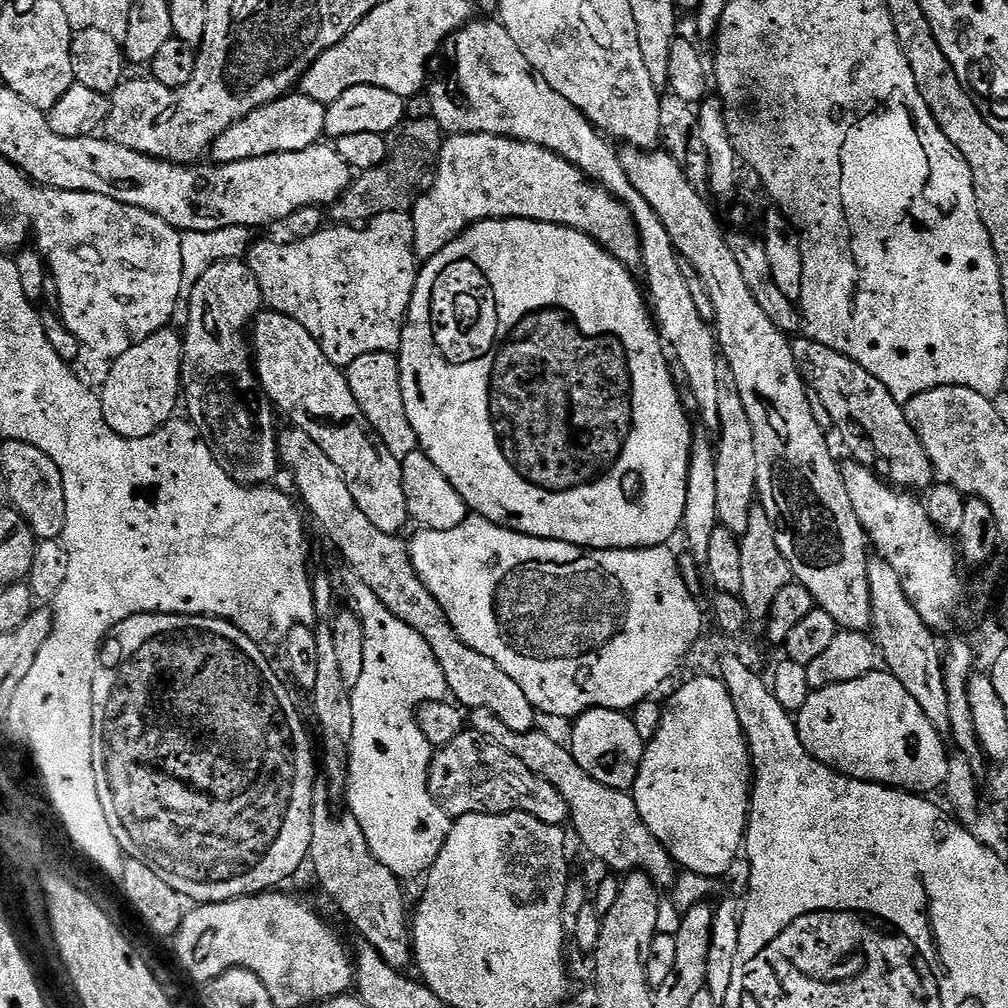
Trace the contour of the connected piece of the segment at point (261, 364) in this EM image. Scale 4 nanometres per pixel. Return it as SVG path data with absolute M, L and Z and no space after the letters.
M261 311L250 328L250 352L254 357L254 371L260 389L272 403L273 409L280 414L285 412L295 427L318 442L322 454L326 454L326 458L338 466L358 510L362 510L362 514L366 514L366 518L370 518L370 523L378 526L378 530L391 536L403 533L403 528L410 524L410 517L406 506L406 490L402 490L401 460L394 458L394 454L382 446L382 438L378 438L370 422L366 422L366 414L358 410L358 402L354 402L354 394L350 394L347 375L334 366L326 354L322 354L322 346L312 337L310 330L306 330L302 322L294 322L294 318L281 312Z

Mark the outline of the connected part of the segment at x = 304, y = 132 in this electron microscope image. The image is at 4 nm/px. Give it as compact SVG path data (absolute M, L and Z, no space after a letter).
M289 94L270 102L234 122L213 142L210 156L216 164L246 162L250 158L262 158L279 152L297 152L321 143L324 136L325 105L303 94Z

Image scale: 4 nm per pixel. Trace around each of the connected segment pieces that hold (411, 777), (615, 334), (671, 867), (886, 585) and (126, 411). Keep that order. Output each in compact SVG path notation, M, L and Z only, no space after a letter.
M363 586L357 589L354 608L364 623L364 653L362 674L350 688L354 742L348 763L347 811L362 828L374 858L378 858L378 862L395 876L407 878L419 872L420 875L427 873L452 829L453 817L440 809L428 789L428 767L434 749L416 724L416 709L426 702L445 699L449 695L448 683L426 638L422 638L418 630L406 626L406 622L396 619L396 615L386 610L384 603L371 590Z
M481 220L481 221L480 221L480 223L479 223L479 224L473 224L473 225L471 225L471 226L470 226L470 227L468 227L468 228L467 228L467 230L465 230L465 232L461 232L461 233L460 233L460 235L459 235L459 236L457 236L457 238L456 238L456 240L455 240L455 241L454 241L454 242L450 242L450 246L446 246L446 247L445 247L445 248L443 248L443 250L441 250L441 251L440 251L440 252L439 252L439 253L438 253L438 255L436 255L436 256L435 256L435 257L434 257L434 258L430 258L430 259L429 259L429 260L427 260L427 261L426 261L426 263L425 263L425 264L424 264L424 265L423 265L423 267L421 267L421 268L420 268L420 269L419 269L419 272L418 272L418 275L417 275L417 278L416 278L416 285L415 285L415 286L414 286L414 294L413 294L413 295L412 295L412 301L411 301L411 302L410 302L410 306L409 306L409 307L408 307L408 319L407 319L407 320L405 320L405 321L404 321L404 329L403 329L403 330L402 330L402 342L401 342L401 343L400 343L400 351L399 351L399 353L398 353L398 359L399 359L399 361L400 361L400 377L401 377L401 378L402 378L402 402L406 402L406 418L410 418L410 426L414 426L414 434L415 434L415 435L416 435L416 443L417 443L417 445L418 445L418 448L419 448L419 451L422 451L422 452L425 452L425 454L427 454L427 455L428 455L428 457L429 457L429 458L430 458L430 462L434 462L434 466L438 466L438 470L442 470L442 474L446 474L446 478L450 478L450 486L454 486L454 490L458 490L458 494L462 494L462 498L463 498L463 499L464 499L464 502L465 502L465 504L467 504L467 505L468 505L468 507L469 507L469 509L471 509L471 511L472 511L472 512L473 512L473 513L475 513L475 515L478 515L478 516L485 516L485 518L487 518L487 520L489 520L489 521L490 521L490 522L494 522L494 523L495 523L495 524L497 524L497 525L498 525L498 526L502 526L502 527L503 527L503 528L509 528L509 529L510 529L510 530L514 530L514 531L515 531L515 532L521 532L521 533L522 533L522 534L526 534L526 535L527 535L527 536L537 536L537 537L538 537L538 538L542 538L542 539L543 539L543 540L557 540L557 541L558 541L558 542L566 542L566 543L567 543L567 544L573 544L573 545L574 545L574 546L578 546L578 547L579 547L579 548L602 548L602 549L605 549L605 550L607 550L607 549L610 549L610 548L658 548L658 547L661 547L661 546L664 546L664 545L667 545L667 544L668 544L668 543L669 543L669 541L668 541L668 539L670 539L670 538L671 538L671 536L672 536L672 535L674 535L674 534L675 534L675 532L677 532L677 533L679 533L679 532L680 532L680 531L681 531L681 528L682 528L682 525L683 525L683 523L684 523L684 511L685 511L685 510L686 510L686 486L687 486L687 472L688 472L688 459L690 459L690 457L691 457L691 456L692 456L692 444L693 444L693 439L694 439L694 431L693 431L693 432L692 432L692 428L691 428L691 426L690 426L690 425L688 425L688 416L687 416L687 414L686 414L686 413L684 413L684 404L683 404L683 402L682 402L682 401L680 401L680 392L679 392L679 390L678 390L678 389L676 389L676 380L675 380L675 378L674 378L674 377L672 377L672 372L671 372L671 370L670 370L670 369L668 369L668 360L669 360L669 357L668 357L668 356L667 356L667 355L666 355L666 348L665 348L665 345L664 345L664 344L663 344L663 343L662 343L662 341L661 341L661 339L660 339L660 333L659 333L659 331L658 331L658 328L657 328L657 325L656 325L656 324L655 324L655 323L654 323L654 316L653 316L653 313L652 313L652 312L651 312L651 311L650 311L650 308L649 308L649 305L648 305L648 308L647 308L647 306L646 306L646 305L644 305L644 298L645 298L645 302L646 302L646 296L645 296L645 293L644 293L644 292L643 292L643 291L642 291L642 288L641 288L641 292L642 292L642 293L640 293L640 288L639 288L639 286L638 286L638 285L636 285L636 280L635 280L635 278L634 278L634 277L632 277L632 276L635 276L635 275L633 275L633 273L632 273L632 272L631 272L631 271L629 271L629 269L627 269L627 268L625 268L625 267L624 267L624 264L623 264L623 263L622 263L622 262L618 262L618 261L617 261L617 260L616 260L616 259L615 259L615 258L613 258L613 256L612 256L612 255L611 255L611 254L610 254L610 253L608 253L608 252L607 252L607 251L606 251L606 250L605 250L605 249L604 249L604 248L603 248L603 247L602 247L602 246L601 246L601 245L600 245L600 244L598 244L598 243L596 243L596 241L594 241L594 240L592 240L592 239L591 239L591 238L589 238L589 237L588 237L588 236L587 236L587 235L586 235L586 233L584 233L584 232L579 232L579 231L578 231L578 230L574 230L574 229L573 229L573 228L563 228L563 227L562 227L562 226L558 226L558 225L557 225L557 224L543 224L543 223L542 223L542 222L534 222L534 221L533 221L533 220Z
M473 708L470 712L471 731L482 734L494 746L502 746L518 762L522 762L534 774L538 774L562 798L566 798L566 806L570 817L570 828L576 831L578 839L584 843L584 848L600 864L605 864L608 870L616 874L630 872L645 872L661 890L671 889L678 875L678 865L672 855L665 850L658 838L650 834L646 822L642 822L642 814L638 814L636 799L623 788L611 788L586 774L582 766L572 757L571 747L559 744L552 736L547 736L541 730L519 732L510 730L490 710Z
M879 558L873 559L868 565L868 577L875 635L881 641L896 635L898 643L908 643L908 660L901 662L900 669L895 669L895 676L902 682L902 686L906 686L910 698L914 698L914 702L922 706L922 714L930 718L932 725L941 734L950 733L950 706L946 702L944 657L941 645L940 648L936 645L937 633L928 628L926 622L922 622L922 618L918 618L918 610L914 610L914 606L906 598L906 590L902 590L898 574L894 574L894 570L887 562Z
M169 326L150 334L141 344L130 346L126 354L111 361L112 369L104 380L104 389L98 392L100 409L106 426L122 438L146 438L154 434L177 415L176 403L182 400L180 367L184 357L184 342L179 331Z

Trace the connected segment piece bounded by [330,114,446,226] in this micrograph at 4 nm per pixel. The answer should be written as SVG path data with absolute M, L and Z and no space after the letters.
M424 114L417 120L405 119L391 133L388 141L388 157L382 166L359 173L354 183L335 204L331 205L330 216L340 226L363 226L378 214L411 212L413 206L432 189L436 181L436 168L440 165L440 151L446 133L437 120Z

